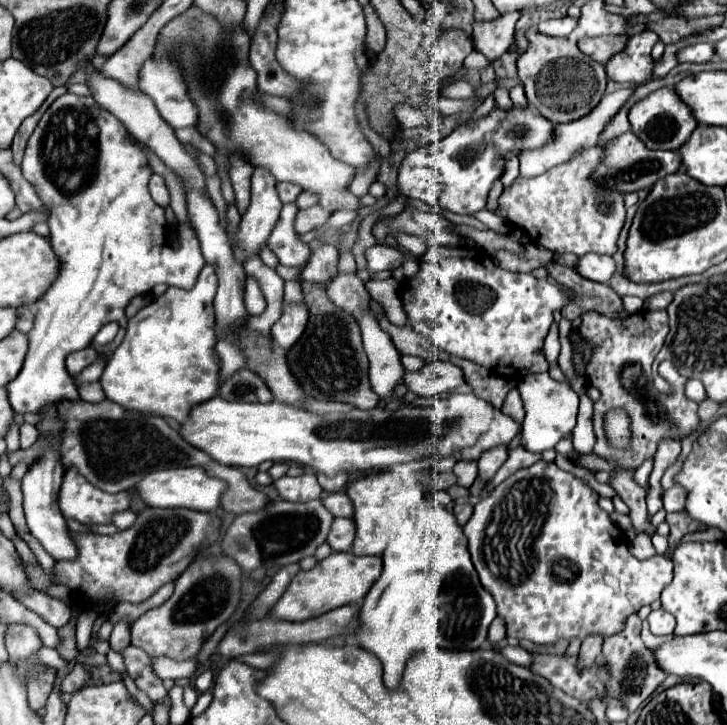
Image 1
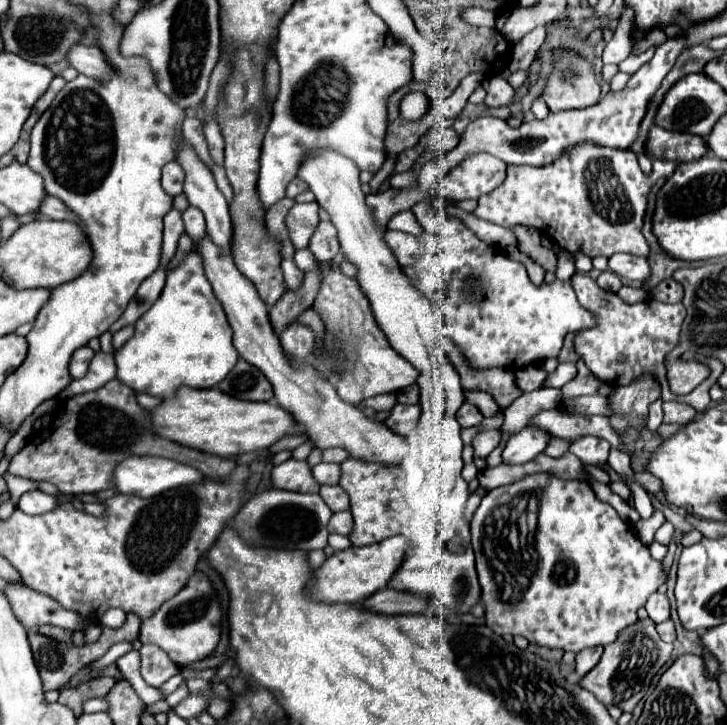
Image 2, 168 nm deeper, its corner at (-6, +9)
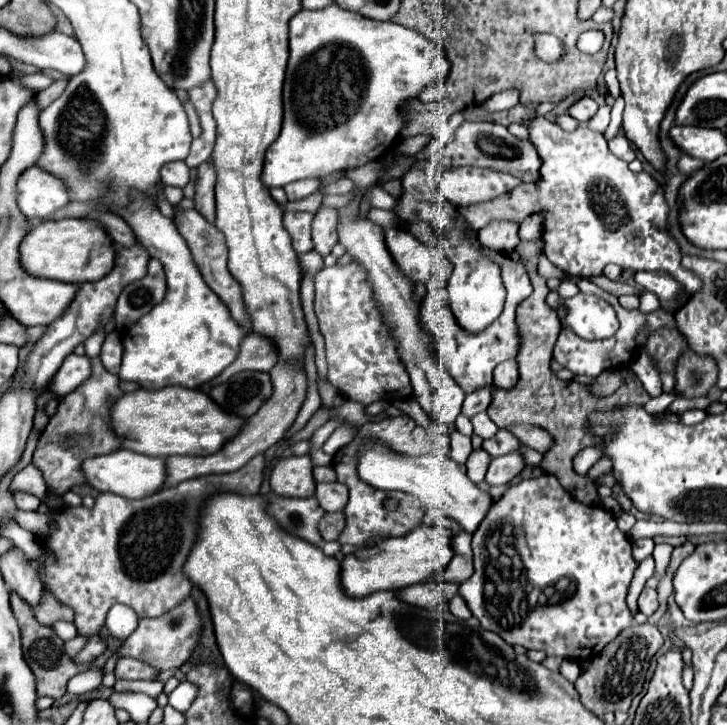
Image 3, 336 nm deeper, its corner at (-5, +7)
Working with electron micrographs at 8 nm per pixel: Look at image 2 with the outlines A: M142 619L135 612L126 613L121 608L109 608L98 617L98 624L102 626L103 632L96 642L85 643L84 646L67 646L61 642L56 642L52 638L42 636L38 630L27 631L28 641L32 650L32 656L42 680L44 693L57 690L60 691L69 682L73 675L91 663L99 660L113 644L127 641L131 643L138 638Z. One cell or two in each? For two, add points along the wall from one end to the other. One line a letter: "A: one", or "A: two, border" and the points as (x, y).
A: two, border (126, 613), (124, 622), (120, 626), (110, 627), (104, 625), (102, 627)

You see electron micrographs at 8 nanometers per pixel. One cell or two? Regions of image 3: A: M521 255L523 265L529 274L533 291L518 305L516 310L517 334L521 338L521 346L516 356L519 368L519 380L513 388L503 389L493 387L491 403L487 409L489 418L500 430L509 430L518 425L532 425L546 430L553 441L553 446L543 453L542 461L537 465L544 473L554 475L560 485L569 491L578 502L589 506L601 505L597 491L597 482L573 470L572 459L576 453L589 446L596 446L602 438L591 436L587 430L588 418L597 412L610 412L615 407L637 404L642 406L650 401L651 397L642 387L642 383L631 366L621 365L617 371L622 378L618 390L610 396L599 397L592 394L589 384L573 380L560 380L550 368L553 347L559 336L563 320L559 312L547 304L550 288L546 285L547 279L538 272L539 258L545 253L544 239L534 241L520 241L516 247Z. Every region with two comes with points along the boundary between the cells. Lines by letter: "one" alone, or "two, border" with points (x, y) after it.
A: one

